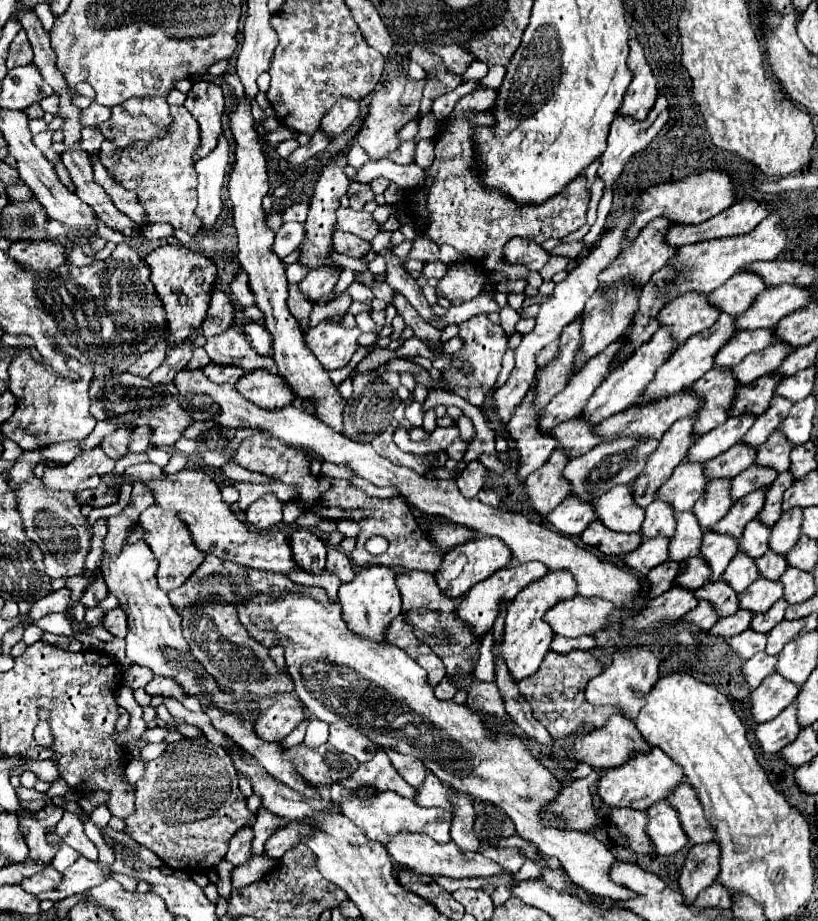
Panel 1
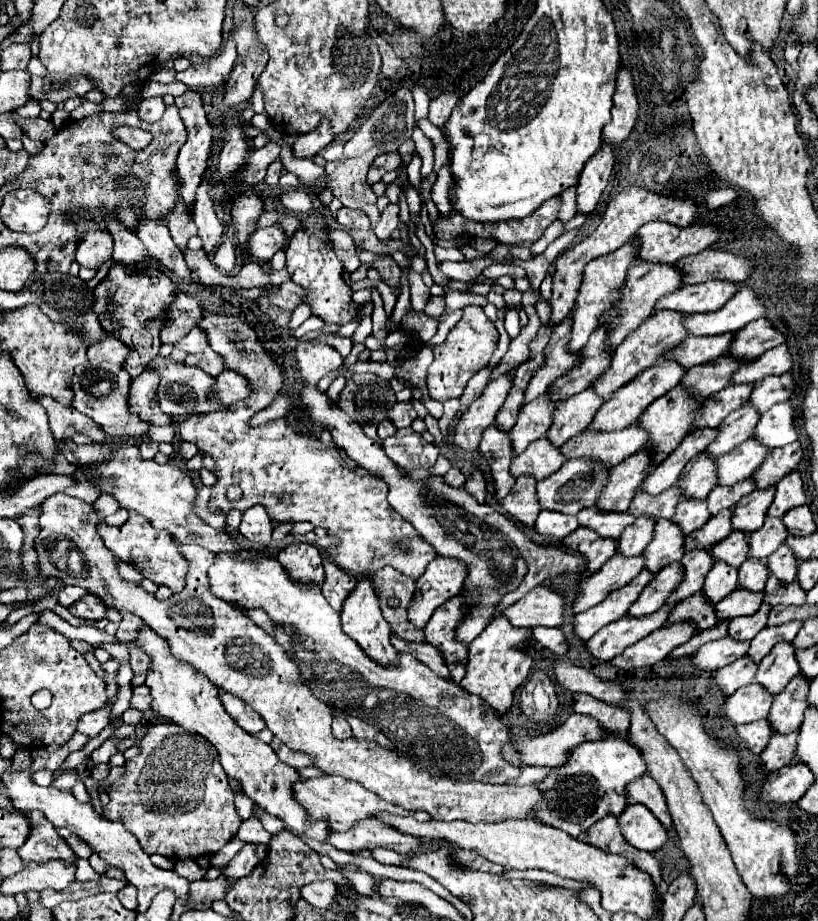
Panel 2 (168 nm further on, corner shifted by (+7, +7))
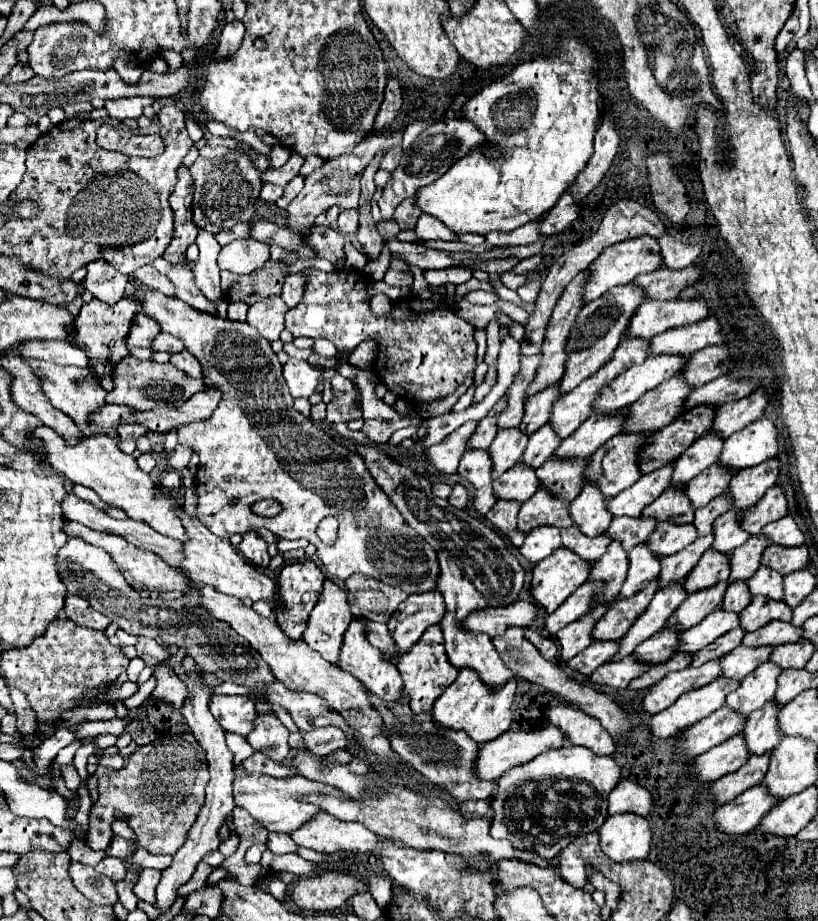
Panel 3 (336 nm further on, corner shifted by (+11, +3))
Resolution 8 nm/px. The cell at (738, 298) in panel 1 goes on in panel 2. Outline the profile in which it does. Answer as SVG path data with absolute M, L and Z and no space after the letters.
M707 280L701 284L689 284L681 292L665 296L655 310L671 308L679 312L715 312L727 304L729 298L737 292L737 284L729 280Z

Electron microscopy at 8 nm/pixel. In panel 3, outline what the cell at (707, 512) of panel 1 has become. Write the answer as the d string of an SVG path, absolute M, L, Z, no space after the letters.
M657 524L655 532L647 538L647 544L657 558L665 558L683 550L695 538L697 530L693 528L693 524L683 524L681 528L677 528L675 524Z

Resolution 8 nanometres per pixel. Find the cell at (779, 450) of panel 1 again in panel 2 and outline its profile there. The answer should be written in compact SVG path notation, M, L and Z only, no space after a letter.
M749 438L745 444L739 444L733 452L727 452L725 456L717 458L717 474L719 484L731 486L739 480L749 478L755 468L761 466L769 450L755 438Z

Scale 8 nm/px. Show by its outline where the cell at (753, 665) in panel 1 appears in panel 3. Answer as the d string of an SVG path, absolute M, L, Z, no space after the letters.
M717 678L713 684L707 684L705 688L679 696L675 704L671 704L667 710L659 712L649 720L647 726L651 734L657 738L671 738L679 734L681 730L719 710L725 704L725 696L733 692L737 684L739 682L735 680Z

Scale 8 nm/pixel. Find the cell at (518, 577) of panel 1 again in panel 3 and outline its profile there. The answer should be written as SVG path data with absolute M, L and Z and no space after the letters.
M435 624L433 628L425 630L425 636L421 636L421 640L409 650L409 654L405 654L399 662L397 662L397 670L403 678L403 690L409 696L409 706L415 714L421 714L425 710L431 710L435 700L445 692L445 688L449 688L455 678L459 676L459 672L449 664L447 654L445 654L445 646L441 642L441 628Z

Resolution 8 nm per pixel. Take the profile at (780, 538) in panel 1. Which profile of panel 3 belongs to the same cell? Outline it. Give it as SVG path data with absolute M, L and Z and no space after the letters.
M751 536L741 548L735 548L733 552L729 552L729 582L737 582L737 580L749 580L757 568L761 566L761 552L765 550L765 540L761 540L761 536Z

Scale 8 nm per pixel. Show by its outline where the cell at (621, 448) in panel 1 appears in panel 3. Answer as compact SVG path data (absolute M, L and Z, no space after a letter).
M539 488L517 514L517 528L527 534L539 526L555 526L555 528L569 528L573 522L569 520L567 512L569 504L557 504L557 500L549 500L545 488Z

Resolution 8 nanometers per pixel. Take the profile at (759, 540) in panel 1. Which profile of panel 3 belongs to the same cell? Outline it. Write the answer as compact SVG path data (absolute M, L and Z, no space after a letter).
M707 550L697 562L697 566L683 580L683 590L687 594L693 594L699 590L711 588L717 582L727 578L729 578L729 564L725 564L725 556L721 556L721 552Z

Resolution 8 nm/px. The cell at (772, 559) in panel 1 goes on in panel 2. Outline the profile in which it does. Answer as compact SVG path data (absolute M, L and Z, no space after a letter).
M747 558L739 568L739 586L749 590L763 590L765 582L769 578L769 568L763 560Z

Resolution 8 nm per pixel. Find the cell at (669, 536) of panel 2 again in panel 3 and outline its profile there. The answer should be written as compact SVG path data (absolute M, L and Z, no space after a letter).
M639 544L629 552L629 572L627 580L619 592L621 598L629 598L637 592L641 592L651 580L657 578L657 556L651 556L649 548L645 544Z

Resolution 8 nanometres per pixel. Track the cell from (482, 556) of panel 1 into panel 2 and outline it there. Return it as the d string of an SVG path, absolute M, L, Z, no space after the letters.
M435 556L427 566L425 576L417 580L417 592L409 606L409 620L417 628L425 628L435 608L463 588L467 570L469 566L461 560Z

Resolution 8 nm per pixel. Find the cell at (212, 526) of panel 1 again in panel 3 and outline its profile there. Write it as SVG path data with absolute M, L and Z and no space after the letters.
M37 426L31 432L31 438L43 442L39 448L43 458L57 472L69 476L73 484L81 484L85 488L95 490L103 502L125 510L127 516L133 520L147 522L159 534L175 538L175 540L185 540L185 530L181 528L181 520L173 516L173 508L177 508L177 500L165 494L157 496L155 494L157 486L153 484L151 476L137 468L137 460L133 456L123 454L119 450L115 438L107 434L93 434L93 436L83 436L79 444L71 446L53 428L47 428L47 426Z

